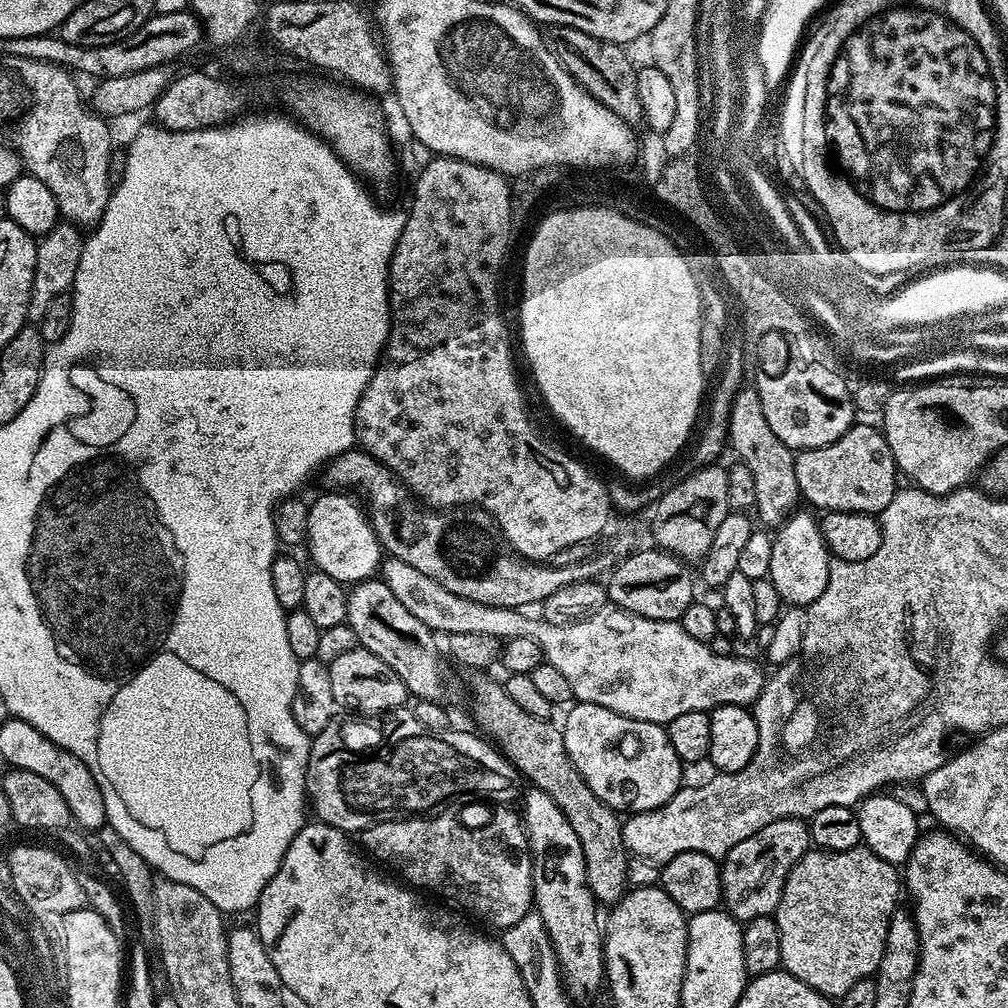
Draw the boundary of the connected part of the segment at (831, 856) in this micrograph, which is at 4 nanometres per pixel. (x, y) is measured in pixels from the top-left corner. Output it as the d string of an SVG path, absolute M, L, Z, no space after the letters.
M857 846L840 851L809 850L809 852L792 867L788 877L784 879L782 898L778 902L774 913L776 925L778 926L778 934L782 938L780 968L783 969L783 971L789 972L793 980L806 982L806 986L810 986L814 991L820 992L829 998L842 997L846 994L846 990L850 990L850 986L854 986L854 982L875 977L878 966L882 962L888 920L892 917L892 913L897 911L899 904L896 903L900 900L900 892L902 896L902 876L898 871L897 865L878 858L878 854L871 852L867 846Z

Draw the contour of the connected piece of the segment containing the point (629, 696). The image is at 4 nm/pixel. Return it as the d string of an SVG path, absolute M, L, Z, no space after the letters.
M391 558L385 559L378 569L379 579L384 581L386 586L390 586L390 590L394 594L394 598L398 598L398 602L402 602L402 606L406 606L406 610L410 610L410 614L414 614L414 618L418 618L418 622L422 622L428 628L431 628L433 633L447 634L453 636L454 634L490 634L497 638L507 638L510 636L525 636L526 638L534 638L540 649L544 652L544 660L550 666L555 666L556 669L570 681L570 690L573 697L581 704L597 704L606 710L614 710L618 714L622 714L626 718L634 718L642 722L654 722L655 724L662 724L667 726L671 720L678 718L678 714L690 714L690 710L702 710L706 713L711 713L713 708L718 706L726 706L727 704L743 704L745 706L755 705L756 700L760 696L760 692L764 689L766 683L766 675L752 660L743 660L739 654L733 654L728 657L714 654L713 650L708 644L698 642L698 638L690 638L690 634L686 634L686 630L682 630L682 626L675 620L651 620L650 618L642 618L633 612L627 612L625 608L617 608L615 606L605 606L599 608L593 616L589 616L586 620L575 620L569 624L551 624L549 620L537 618L531 620L530 617L524 616L523 611L515 608L499 608L498 606L486 606L482 602L474 602L462 598L458 594L450 594L450 590L446 590L446 586L442 586L438 582L434 582L434 578L430 578L426 574L421 574L415 566L410 566L401 560L393 560Z

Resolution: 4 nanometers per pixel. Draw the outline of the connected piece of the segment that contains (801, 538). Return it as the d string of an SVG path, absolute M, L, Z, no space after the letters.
M803 510L793 512L785 524L775 529L767 575L774 590L778 590L781 601L800 610L807 609L809 604L816 601L818 594L826 590L826 578L830 578L830 553L820 533L817 517L815 515L812 517L813 513L808 512Z

